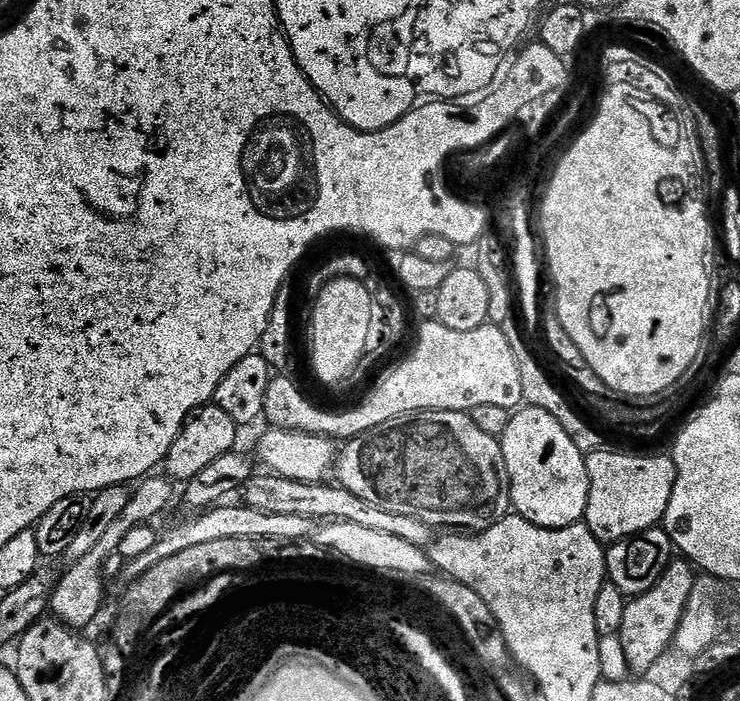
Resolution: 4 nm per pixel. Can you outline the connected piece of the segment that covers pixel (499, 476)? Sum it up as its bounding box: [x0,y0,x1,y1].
[334,412,510,534]

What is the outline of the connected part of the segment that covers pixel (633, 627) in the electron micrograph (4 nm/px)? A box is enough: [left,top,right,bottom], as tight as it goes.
[618,558,698,676]

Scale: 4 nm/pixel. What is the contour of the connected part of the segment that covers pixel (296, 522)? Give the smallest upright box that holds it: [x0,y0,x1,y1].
[123,502,310,582]

